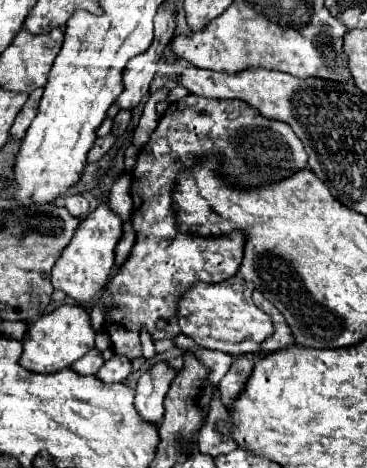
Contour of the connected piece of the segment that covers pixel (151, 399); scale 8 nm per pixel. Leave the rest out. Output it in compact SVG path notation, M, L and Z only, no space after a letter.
M159 362L143 372L135 390L135 410L139 412L143 422L149 422L153 426L159 426L163 422L163 400L173 378L175 370L171 370L167 362Z

